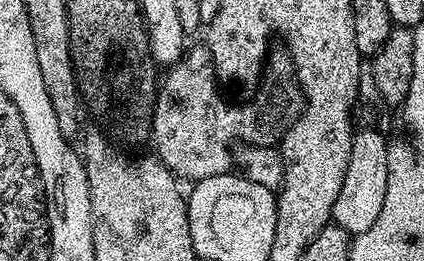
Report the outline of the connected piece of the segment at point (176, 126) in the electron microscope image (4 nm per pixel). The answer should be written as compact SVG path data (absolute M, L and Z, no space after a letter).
M204 45L190 46L181 62L168 68L169 73L163 77L157 92L151 140L152 146L157 146L156 158L182 180L196 181L228 175L234 170L235 151L229 148L233 139L245 139L241 141L249 145L276 144L279 132L288 128L303 110L300 86L291 78L293 59L288 50L280 50L270 50L267 56L263 68L265 88L257 103L250 107L232 107L217 92L219 80L209 62L209 50Z

